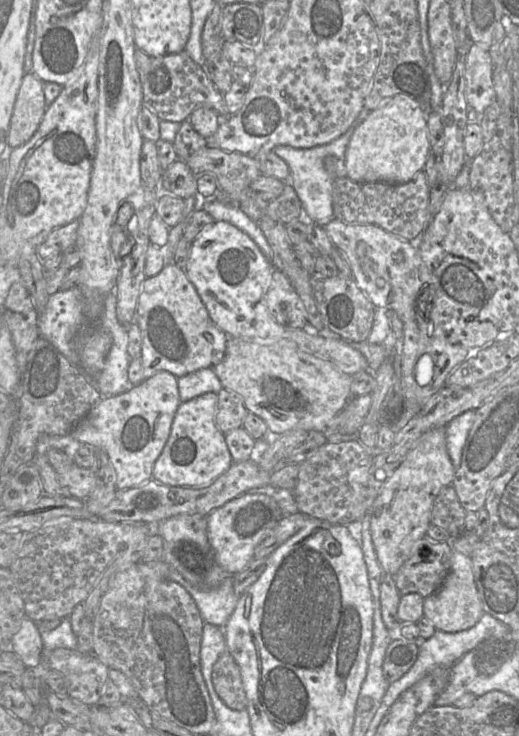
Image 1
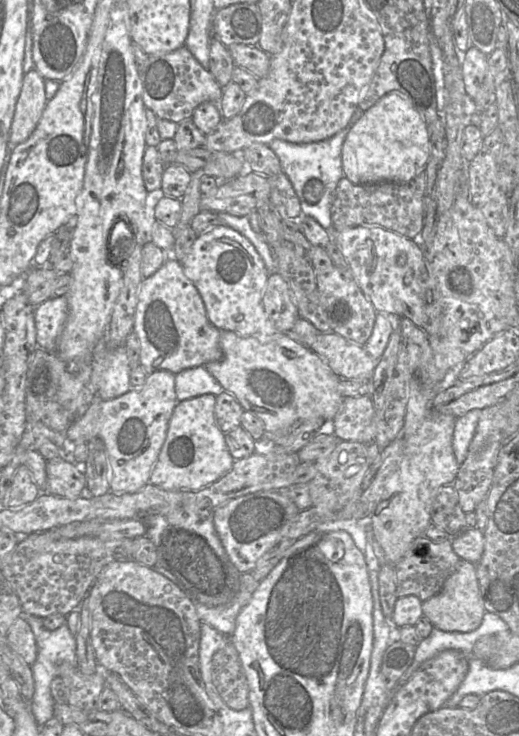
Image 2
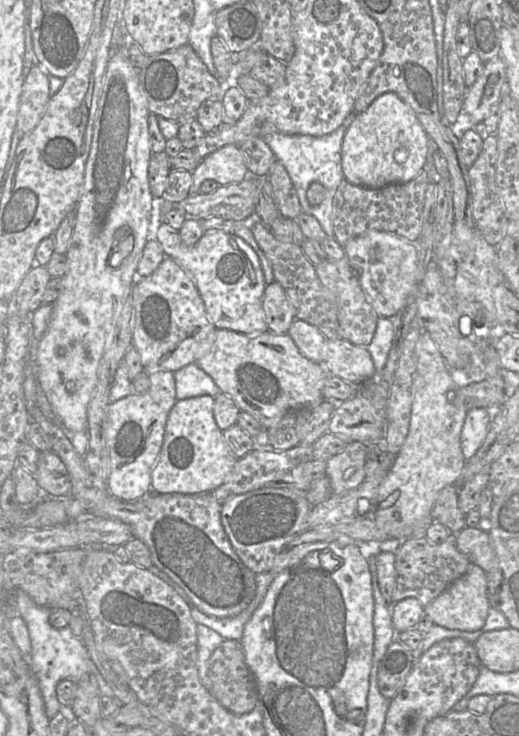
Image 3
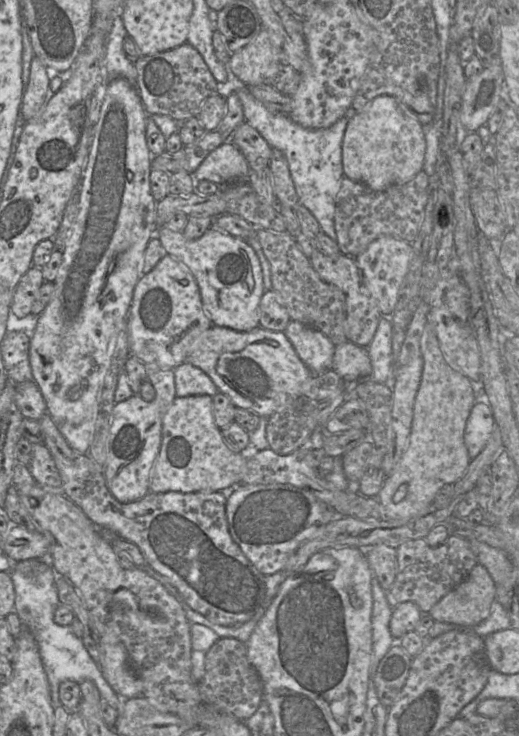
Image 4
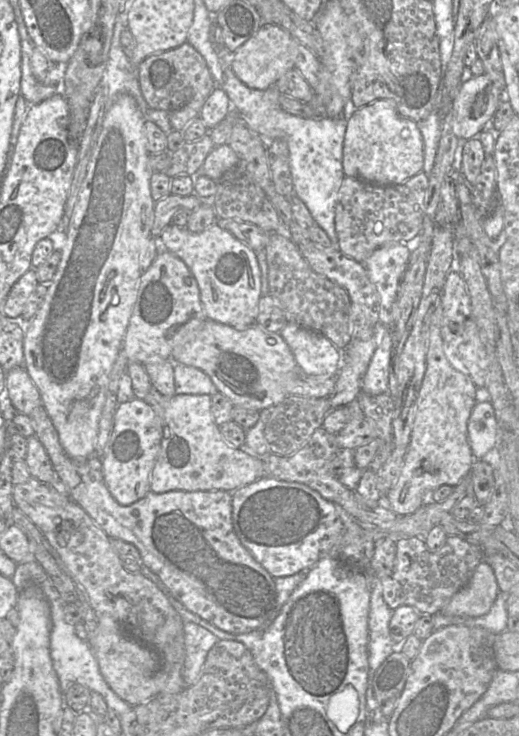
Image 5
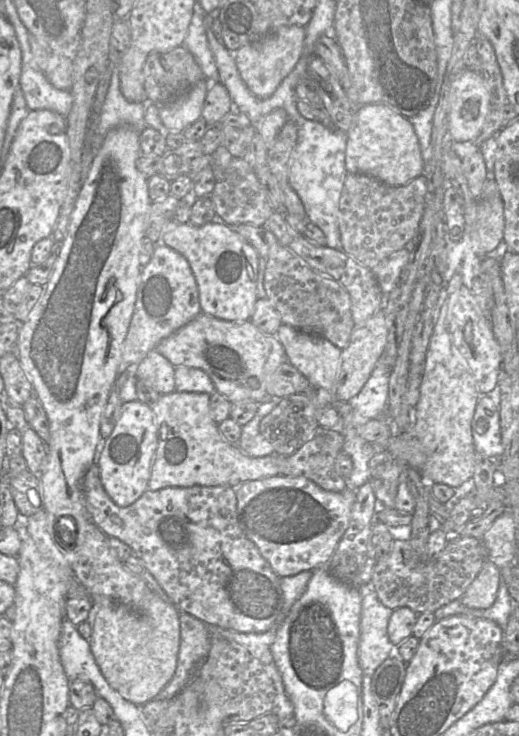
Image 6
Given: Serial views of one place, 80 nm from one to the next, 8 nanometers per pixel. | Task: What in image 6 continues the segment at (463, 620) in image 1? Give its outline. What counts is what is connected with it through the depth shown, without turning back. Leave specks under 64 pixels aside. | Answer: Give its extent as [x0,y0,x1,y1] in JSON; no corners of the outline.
[460,560,500,609]

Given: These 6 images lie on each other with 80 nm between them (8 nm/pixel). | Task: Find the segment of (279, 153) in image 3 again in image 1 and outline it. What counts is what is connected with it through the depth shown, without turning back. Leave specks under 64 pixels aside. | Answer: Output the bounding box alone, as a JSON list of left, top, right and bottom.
[273,108,369,227]

